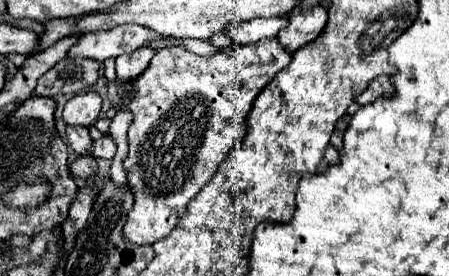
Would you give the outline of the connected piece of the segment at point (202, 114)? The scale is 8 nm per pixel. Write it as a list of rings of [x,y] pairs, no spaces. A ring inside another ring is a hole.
[[[264,39],[264,43],[252,45],[234,45],[210,57],[200,57],[180,47],[162,49],[154,55],[150,67],[132,81],[136,87],[136,97],[128,105],[134,113],[134,121],[128,131],[130,151],[124,161],[124,169],[136,195],[136,203],[124,225],[124,237],[128,241],[138,245],[154,243],[176,227],[190,199],[194,199],[212,179],[218,163],[224,161],[224,155],[228,155],[232,147],[236,147],[236,141],[244,135],[244,121],[256,95],[290,63],[290,57],[292,55],[288,55],[276,39]]]

